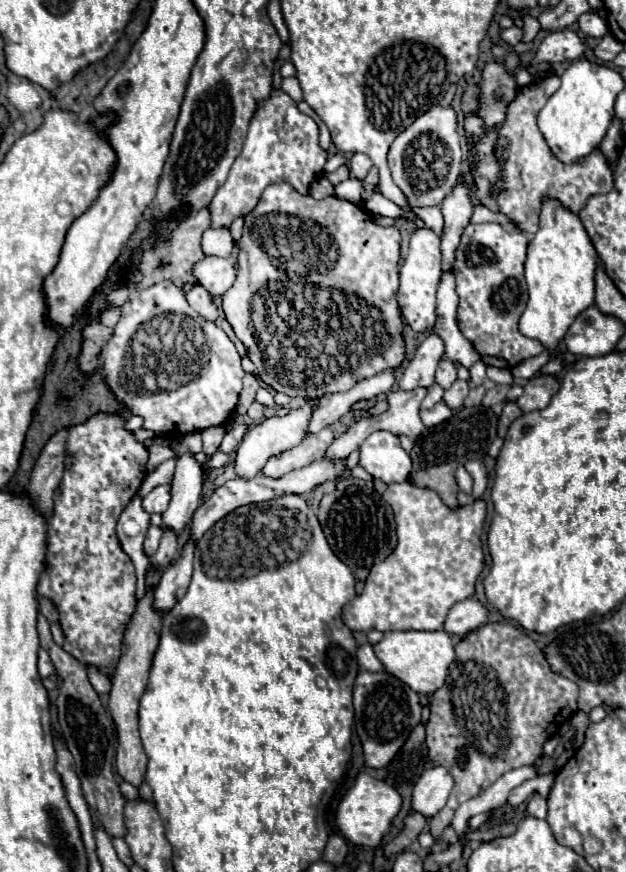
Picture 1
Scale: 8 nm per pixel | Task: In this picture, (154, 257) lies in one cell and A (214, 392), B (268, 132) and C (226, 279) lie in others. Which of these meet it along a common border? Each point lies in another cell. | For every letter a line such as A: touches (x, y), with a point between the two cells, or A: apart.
A: touches (162, 280)
B: touches (210, 216)
C: touches (192, 270)

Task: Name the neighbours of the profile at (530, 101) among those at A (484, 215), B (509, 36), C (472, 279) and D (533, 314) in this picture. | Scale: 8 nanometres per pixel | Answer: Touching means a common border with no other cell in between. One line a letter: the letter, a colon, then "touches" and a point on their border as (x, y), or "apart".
A: touches (497, 211)
B: apart
C: touches (520, 230)
D: touches (540, 210)

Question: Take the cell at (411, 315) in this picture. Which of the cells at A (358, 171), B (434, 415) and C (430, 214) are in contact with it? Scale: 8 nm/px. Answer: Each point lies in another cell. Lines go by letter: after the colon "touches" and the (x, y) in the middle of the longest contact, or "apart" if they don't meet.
A: apart
B: apart
C: touches (433, 230)

